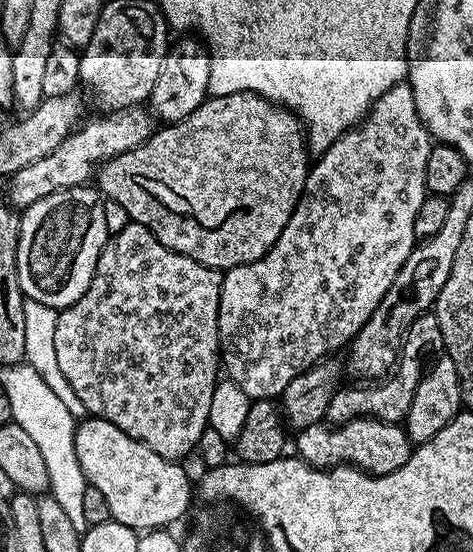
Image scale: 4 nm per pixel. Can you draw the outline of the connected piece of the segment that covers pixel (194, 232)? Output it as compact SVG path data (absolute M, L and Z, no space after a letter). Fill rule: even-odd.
M239 92L238 94L226 94L225 96L209 95L203 100L184 120L179 120L176 124L169 124L153 131L146 142L142 142L134 150L123 152L100 165L98 169L98 188L107 199L121 204L126 209L129 221L133 224L146 226L170 250L178 254L186 254L194 258L194 262L202 262L211 268L227 270L234 266L242 266L262 258L278 242L286 222L290 222L290 214L296 209L296 203L300 201L300 196L304 192L304 183L308 177L310 167L310 149L306 139L304 126L294 113L289 112L281 104L276 104L273 100L268 100L265 96L259 96L253 92Z

